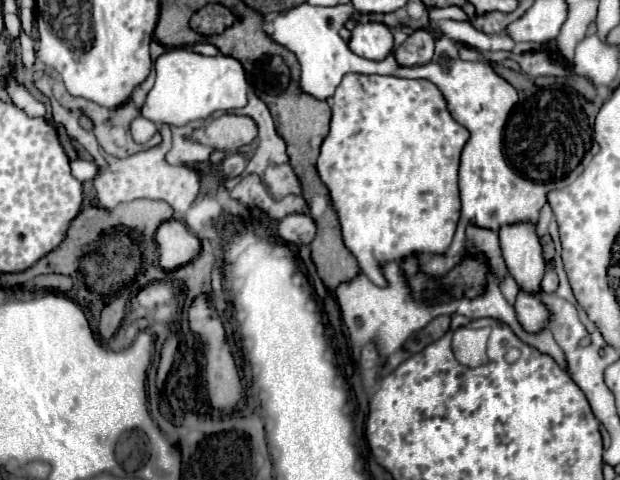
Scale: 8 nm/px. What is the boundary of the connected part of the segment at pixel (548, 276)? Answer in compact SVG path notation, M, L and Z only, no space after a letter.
M548 269L548 271L544 273L544 277L542 277L540 289L546 291L546 293L552 293L552 291L556 291L556 287L558 287L558 277L556 277L556 273L554 273L552 269Z

